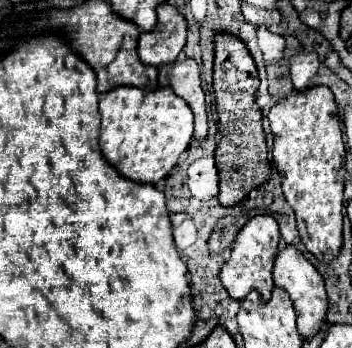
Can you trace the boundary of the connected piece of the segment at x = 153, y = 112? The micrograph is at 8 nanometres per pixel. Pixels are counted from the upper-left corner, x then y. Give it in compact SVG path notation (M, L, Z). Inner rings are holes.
M117 87L101 95L99 113L101 153L123 177L129 177L131 181L157 183L165 179L193 139L193 113L179 95L169 91L169 87L153 91Z

